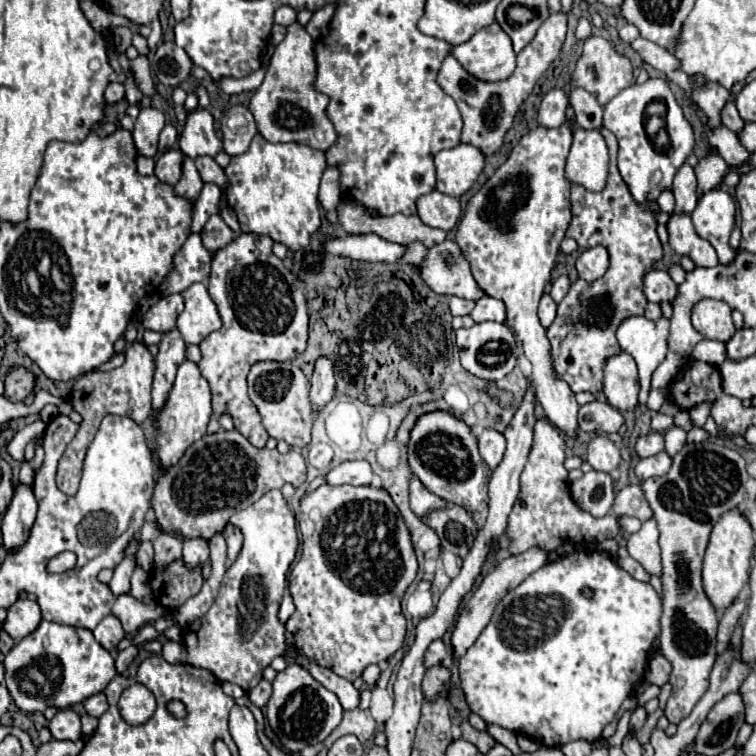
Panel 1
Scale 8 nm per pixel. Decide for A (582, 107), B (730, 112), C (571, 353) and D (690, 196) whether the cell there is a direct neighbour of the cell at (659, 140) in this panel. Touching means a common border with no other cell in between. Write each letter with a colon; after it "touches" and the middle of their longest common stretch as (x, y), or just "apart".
A: touches (602, 115)
B: apart
C: touches (619, 169)
D: touches (675, 174)

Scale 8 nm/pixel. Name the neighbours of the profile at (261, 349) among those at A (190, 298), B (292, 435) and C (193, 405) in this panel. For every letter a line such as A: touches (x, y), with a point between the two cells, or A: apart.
A: touches (217, 310)
B: touches (249, 396)
C: touches (208, 385)

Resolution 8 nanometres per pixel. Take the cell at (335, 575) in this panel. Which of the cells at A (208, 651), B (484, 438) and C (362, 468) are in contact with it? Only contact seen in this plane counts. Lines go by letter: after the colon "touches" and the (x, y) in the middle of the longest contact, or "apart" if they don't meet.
A: touches (297, 553)
B: apart
C: touches (346, 484)

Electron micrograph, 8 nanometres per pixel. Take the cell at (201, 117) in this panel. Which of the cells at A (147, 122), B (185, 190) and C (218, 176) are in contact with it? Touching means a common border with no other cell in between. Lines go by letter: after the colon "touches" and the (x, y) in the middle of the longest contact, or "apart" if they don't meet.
A: apart
B: touches (188, 156)
C: touches (206, 155)

